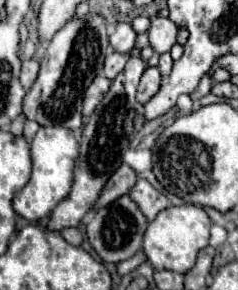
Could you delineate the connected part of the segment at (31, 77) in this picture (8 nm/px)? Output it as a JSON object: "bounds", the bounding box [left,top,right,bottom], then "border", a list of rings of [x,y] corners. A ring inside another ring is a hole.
{"bounds":[21,59,39,89],"border":[[[29,59],[29,61],[23,61],[23,69],[21,69],[21,85],[25,89],[29,89],[35,79],[39,75],[39,61],[37,59]]]}

